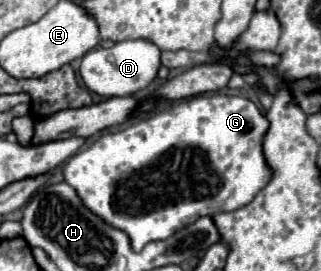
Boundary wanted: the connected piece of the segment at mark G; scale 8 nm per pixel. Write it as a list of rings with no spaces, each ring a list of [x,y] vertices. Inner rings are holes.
[[[198,95],[162,111],[154,117],[138,119],[126,129],[106,133],[88,149],[78,151],[64,165],[64,183],[72,185],[92,213],[114,229],[130,237],[134,251],[152,241],[164,241],[172,233],[196,221],[200,215],[216,215],[248,205],[272,177],[272,169],[262,153],[262,137],[268,131],[266,115],[244,97]]]

